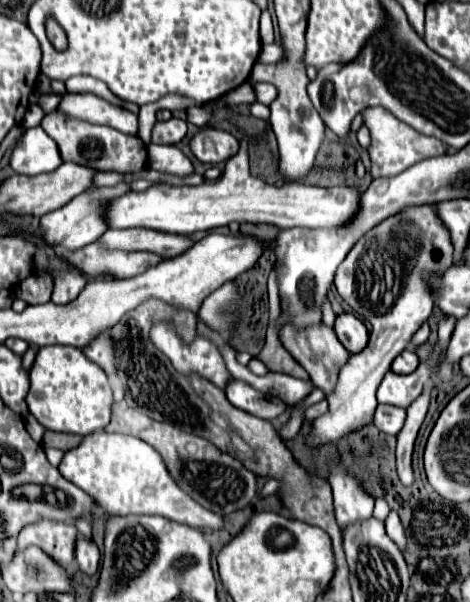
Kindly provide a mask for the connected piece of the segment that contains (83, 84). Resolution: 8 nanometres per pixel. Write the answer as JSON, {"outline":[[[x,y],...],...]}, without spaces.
{"outline":[[[89,75],[73,77],[73,79],[69,79],[65,85],[67,85],[67,91],[69,91],[69,93],[93,93],[93,95],[97,95],[97,97],[101,97],[101,99],[113,103],[113,105],[119,105],[119,107],[123,107],[123,109],[129,109],[131,113],[139,113],[139,105],[133,105],[133,103],[129,103],[129,101],[123,101],[123,99],[115,97],[115,95],[105,87],[105,83],[101,83],[101,81],[93,79],[93,77],[89,77]]]}

